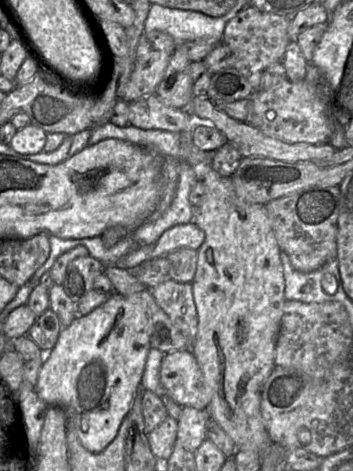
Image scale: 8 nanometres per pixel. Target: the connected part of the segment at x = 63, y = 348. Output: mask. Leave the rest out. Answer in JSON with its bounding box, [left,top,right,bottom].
[36,293,150,453]

